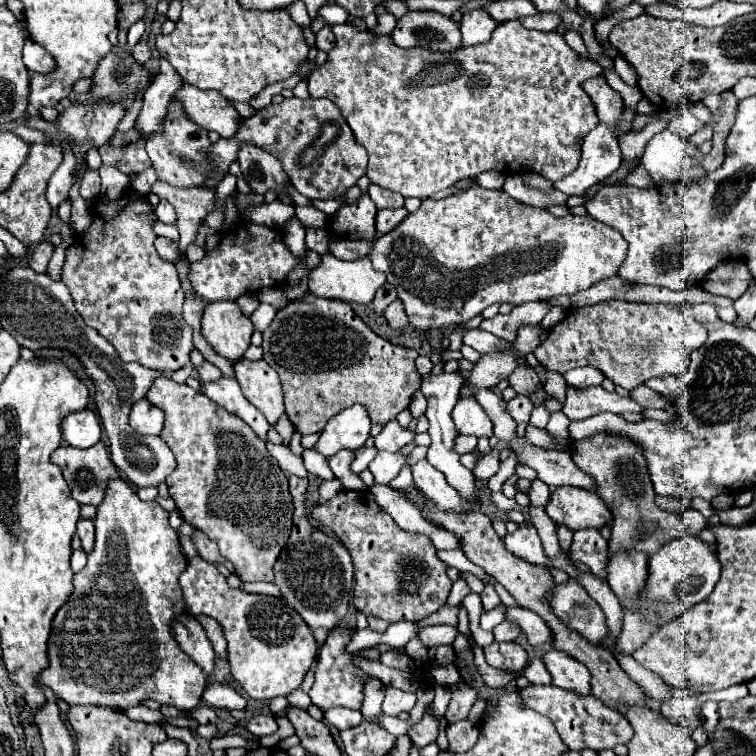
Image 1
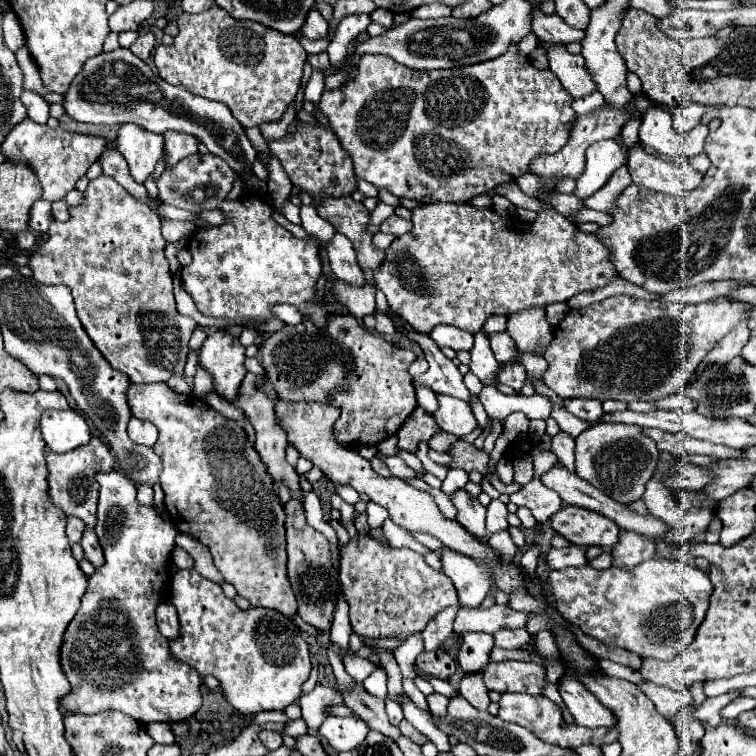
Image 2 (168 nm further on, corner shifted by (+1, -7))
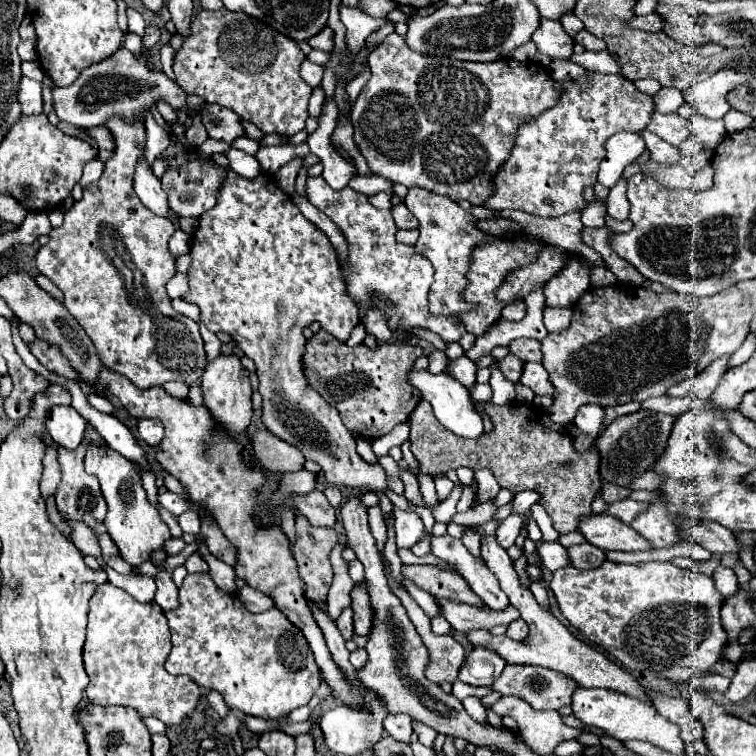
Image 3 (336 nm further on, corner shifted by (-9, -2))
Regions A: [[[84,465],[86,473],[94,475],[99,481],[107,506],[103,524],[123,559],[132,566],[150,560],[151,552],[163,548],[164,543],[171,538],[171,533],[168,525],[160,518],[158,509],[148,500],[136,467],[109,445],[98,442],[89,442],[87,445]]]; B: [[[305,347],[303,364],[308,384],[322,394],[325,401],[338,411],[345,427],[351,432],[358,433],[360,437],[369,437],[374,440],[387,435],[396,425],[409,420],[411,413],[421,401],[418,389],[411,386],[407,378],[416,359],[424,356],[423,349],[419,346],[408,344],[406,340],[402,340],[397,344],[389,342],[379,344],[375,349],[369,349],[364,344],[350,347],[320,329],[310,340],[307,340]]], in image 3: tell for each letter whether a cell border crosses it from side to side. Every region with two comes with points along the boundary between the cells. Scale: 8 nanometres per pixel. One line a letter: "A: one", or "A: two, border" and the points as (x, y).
A: one
B: one

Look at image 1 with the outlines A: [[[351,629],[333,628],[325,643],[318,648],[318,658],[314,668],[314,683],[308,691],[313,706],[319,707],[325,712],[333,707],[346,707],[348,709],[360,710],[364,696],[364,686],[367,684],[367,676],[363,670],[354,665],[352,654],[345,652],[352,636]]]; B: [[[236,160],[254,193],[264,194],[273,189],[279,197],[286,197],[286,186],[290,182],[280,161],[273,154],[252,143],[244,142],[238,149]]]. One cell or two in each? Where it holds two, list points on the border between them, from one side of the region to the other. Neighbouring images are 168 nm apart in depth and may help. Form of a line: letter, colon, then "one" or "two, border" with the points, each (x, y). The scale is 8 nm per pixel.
A: one
B: one

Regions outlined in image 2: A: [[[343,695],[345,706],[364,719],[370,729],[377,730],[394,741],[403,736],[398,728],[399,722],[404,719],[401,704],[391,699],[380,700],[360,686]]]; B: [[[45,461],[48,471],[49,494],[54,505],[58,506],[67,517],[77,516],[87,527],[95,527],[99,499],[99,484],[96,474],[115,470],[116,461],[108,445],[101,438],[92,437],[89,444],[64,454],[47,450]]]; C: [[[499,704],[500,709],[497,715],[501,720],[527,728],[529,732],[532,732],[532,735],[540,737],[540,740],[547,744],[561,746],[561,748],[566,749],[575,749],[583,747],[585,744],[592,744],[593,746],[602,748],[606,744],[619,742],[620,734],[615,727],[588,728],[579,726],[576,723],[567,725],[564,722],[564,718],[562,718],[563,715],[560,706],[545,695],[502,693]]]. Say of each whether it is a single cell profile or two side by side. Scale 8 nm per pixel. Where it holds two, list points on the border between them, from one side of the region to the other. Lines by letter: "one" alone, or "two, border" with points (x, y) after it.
A: two, border (385, 700), (385, 714), (391, 723), (397, 725)
B: one
C: one

